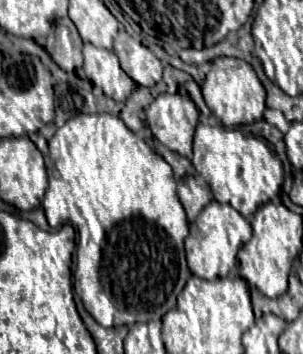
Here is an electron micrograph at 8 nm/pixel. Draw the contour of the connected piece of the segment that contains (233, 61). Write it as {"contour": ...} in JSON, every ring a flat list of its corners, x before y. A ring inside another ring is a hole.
{"contour":[[216,58,210,66,210,72,206,74,206,80,202,84,202,94,206,100,206,106,212,110,212,114,222,120,224,126,240,126,240,124,252,124,256,120,262,120,264,114,264,86,260,84,256,72,246,60,240,58]]}

